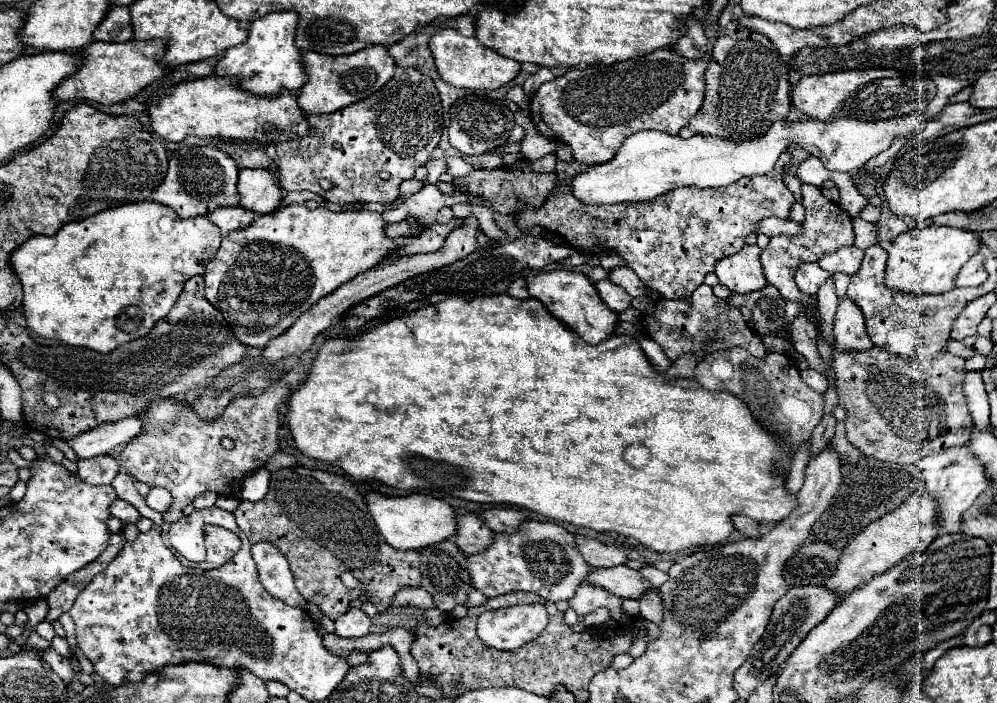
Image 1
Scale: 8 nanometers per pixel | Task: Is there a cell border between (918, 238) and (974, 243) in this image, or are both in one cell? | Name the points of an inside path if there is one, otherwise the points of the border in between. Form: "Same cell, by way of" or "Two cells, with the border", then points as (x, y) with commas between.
Same cell, by way of (945, 242)

